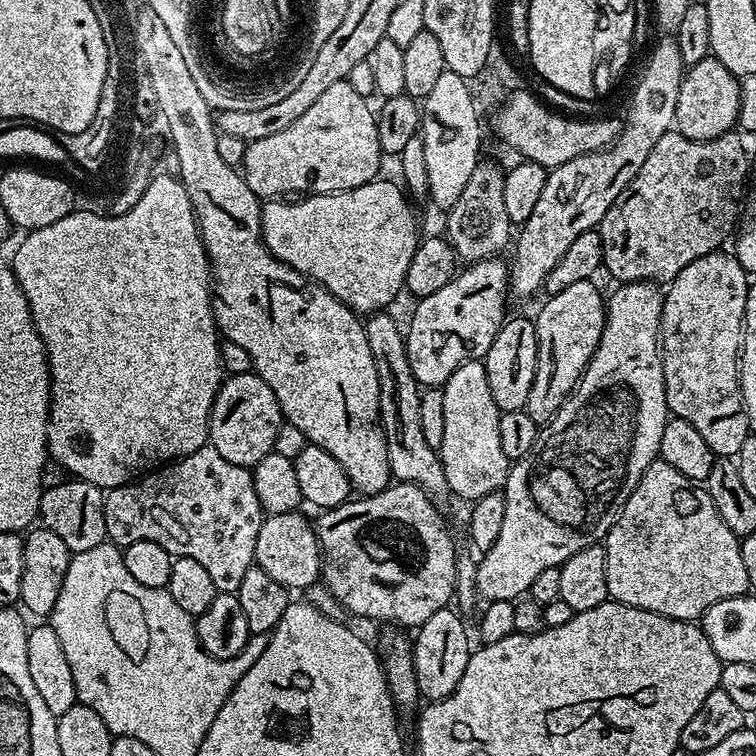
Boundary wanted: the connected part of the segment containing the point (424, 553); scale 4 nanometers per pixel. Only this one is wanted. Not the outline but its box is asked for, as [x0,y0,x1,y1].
[314,482,458,630]

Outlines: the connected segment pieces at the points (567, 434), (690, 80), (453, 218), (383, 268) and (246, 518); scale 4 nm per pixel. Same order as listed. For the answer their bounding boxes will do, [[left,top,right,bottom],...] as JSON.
[[476,282,670,602],[674,55,740,140],[446,158,514,265],[260,178,422,314],[104,446,266,593]]

